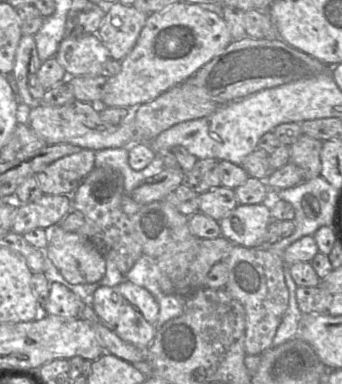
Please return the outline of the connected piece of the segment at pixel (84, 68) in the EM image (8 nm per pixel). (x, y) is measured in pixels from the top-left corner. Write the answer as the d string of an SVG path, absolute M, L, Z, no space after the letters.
M96 33L64 37L54 57L68 77L97 76L110 53Z

